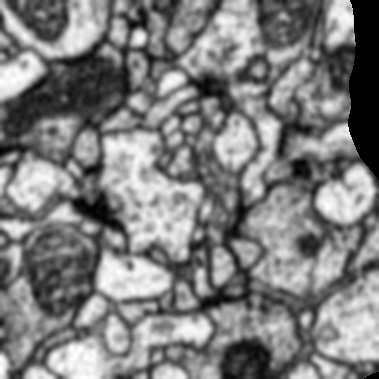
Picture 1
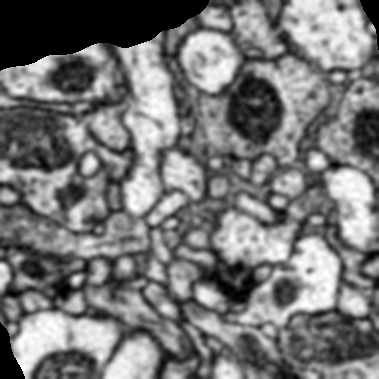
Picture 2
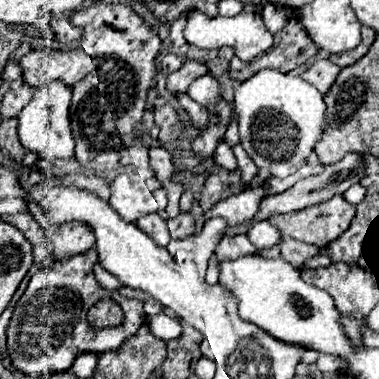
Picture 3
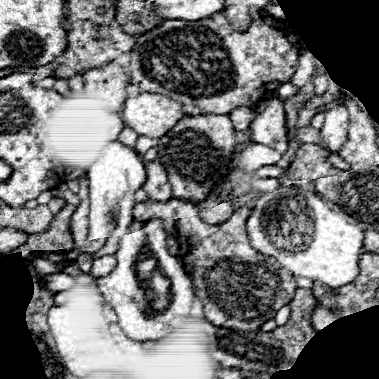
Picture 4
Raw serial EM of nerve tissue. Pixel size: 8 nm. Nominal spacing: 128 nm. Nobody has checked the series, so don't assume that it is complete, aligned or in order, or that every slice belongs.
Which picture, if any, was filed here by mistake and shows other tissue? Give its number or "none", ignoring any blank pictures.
none

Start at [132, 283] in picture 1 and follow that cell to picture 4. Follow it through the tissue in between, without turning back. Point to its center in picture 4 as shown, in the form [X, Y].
[303, 233]

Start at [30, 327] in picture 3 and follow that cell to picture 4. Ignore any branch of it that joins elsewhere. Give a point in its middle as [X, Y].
[20, 127]

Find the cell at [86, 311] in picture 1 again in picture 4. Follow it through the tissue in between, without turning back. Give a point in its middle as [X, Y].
[374, 242]

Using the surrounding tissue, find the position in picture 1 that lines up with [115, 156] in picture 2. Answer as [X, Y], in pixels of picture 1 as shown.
[260, 102]

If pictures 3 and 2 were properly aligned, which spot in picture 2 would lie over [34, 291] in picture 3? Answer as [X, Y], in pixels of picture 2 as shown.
[63, 118]

